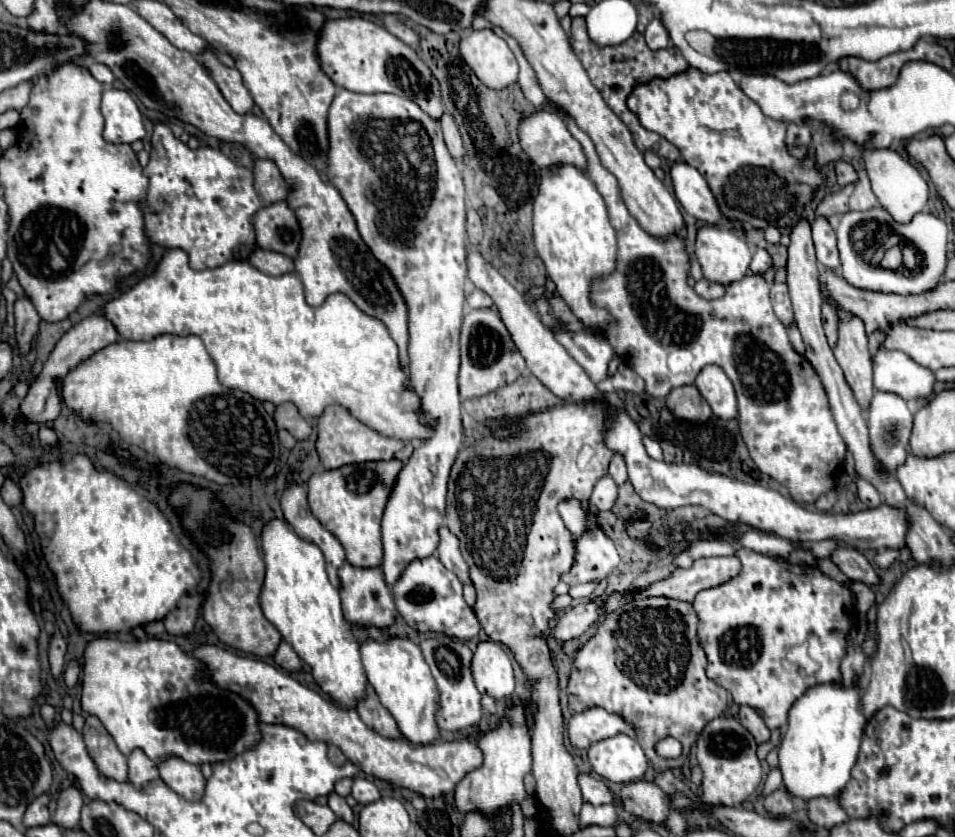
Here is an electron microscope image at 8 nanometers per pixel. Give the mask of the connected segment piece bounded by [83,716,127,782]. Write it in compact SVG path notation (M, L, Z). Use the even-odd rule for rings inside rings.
M87 716L85 728L83 728L83 740L89 756L93 758L93 762L97 764L103 776L113 778L117 782L127 780L127 758L115 746L111 734L105 730L99 718Z

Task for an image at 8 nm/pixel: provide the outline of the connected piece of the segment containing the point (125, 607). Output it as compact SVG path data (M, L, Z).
M75 454L71 458L71 462L67 464L61 464L61 462L51 462L49 466L37 466L33 468L31 472L27 472L23 478L21 478L21 490L23 490L23 504L25 508L33 514L35 518L35 530L41 538L41 548L47 556L47 562L49 562L49 568L51 572L55 574L55 582L57 582L57 588L59 588L59 594L61 598L67 602L69 610L71 610L71 616L73 620L87 632L97 632L97 634L115 634L115 632L127 632L131 628L137 628L137 626L145 626L149 622L155 622L155 620L163 620L165 614L169 610L175 608L175 604L179 602L179 598L183 594L187 594L189 590L193 590L201 576L199 576L199 568L197 564L193 562L191 554L177 542L175 534L171 532L171 526L169 522L163 518L161 510L149 502L147 498L139 496L129 484L125 484L123 480L119 480L115 474L111 472L105 472L105 470L97 470L93 466L93 462L85 456L85 454Z

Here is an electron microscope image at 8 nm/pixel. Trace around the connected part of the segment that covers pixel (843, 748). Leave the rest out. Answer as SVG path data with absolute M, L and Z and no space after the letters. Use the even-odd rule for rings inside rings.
M823 684L809 688L801 696L791 712L789 726L779 746L779 770L783 774L783 786L801 798L803 802L821 796L837 796L851 778L851 768L857 760L865 716L859 706L861 698L857 688L845 688L841 684Z

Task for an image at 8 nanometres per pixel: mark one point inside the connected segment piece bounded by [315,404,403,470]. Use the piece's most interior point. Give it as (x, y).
(341, 439)

